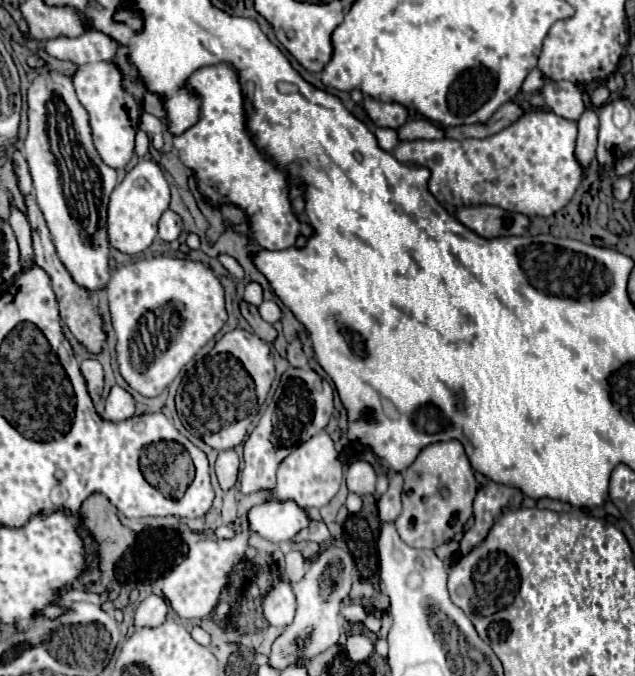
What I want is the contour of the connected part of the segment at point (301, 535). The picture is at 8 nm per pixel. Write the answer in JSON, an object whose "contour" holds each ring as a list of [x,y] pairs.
{"contour":[[[312,522],[306,530],[301,530],[292,539],[293,543],[300,541],[314,541],[318,544],[328,544],[330,542],[330,532],[324,522]]]}

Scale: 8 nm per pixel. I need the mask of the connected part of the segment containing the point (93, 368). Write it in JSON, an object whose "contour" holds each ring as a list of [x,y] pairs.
{"contour":[[[88,358],[88,360],[84,360],[80,364],[80,368],[82,368],[82,374],[86,378],[90,398],[94,402],[98,402],[100,396],[102,396],[102,388],[104,388],[104,370],[102,370],[102,364],[96,358]]]}

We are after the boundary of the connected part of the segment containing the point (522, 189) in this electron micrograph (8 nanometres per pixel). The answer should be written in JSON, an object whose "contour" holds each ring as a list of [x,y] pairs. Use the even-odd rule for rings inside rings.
{"contour":[[[530,110],[522,114],[516,122],[512,122],[502,132],[488,136],[484,140],[478,138],[464,138],[464,140],[412,140],[412,142],[400,142],[392,154],[396,160],[406,164],[420,164],[430,170],[428,190],[430,194],[448,206],[476,206],[476,204],[492,204],[500,206],[508,212],[518,212],[528,218],[542,216],[548,218],[562,210],[572,196],[576,194],[584,168],[576,160],[574,148],[576,148],[576,122],[566,120],[562,116],[556,116],[552,110]]]}

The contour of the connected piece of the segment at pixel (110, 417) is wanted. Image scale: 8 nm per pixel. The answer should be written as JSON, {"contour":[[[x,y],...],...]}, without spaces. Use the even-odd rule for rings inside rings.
{"contour":[[[114,386],[106,398],[106,410],[104,410],[102,418],[108,422],[120,422],[120,420],[130,418],[132,414],[134,414],[132,396],[124,388]]]}

